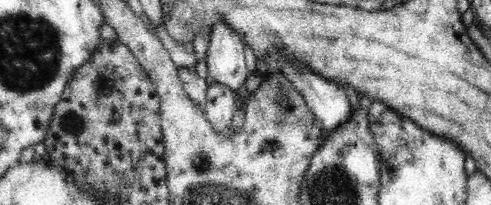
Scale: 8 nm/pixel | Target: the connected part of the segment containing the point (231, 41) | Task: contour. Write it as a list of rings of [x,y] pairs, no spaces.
[[[216,25],[206,53],[208,80],[235,91],[249,75],[244,59],[244,46],[238,34],[228,25]]]

